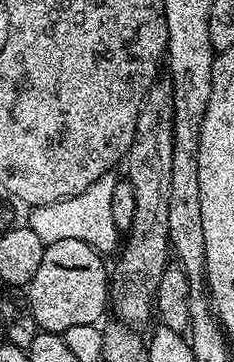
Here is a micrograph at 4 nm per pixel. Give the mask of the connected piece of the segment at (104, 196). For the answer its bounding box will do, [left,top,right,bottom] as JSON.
[26,173,120,253]

